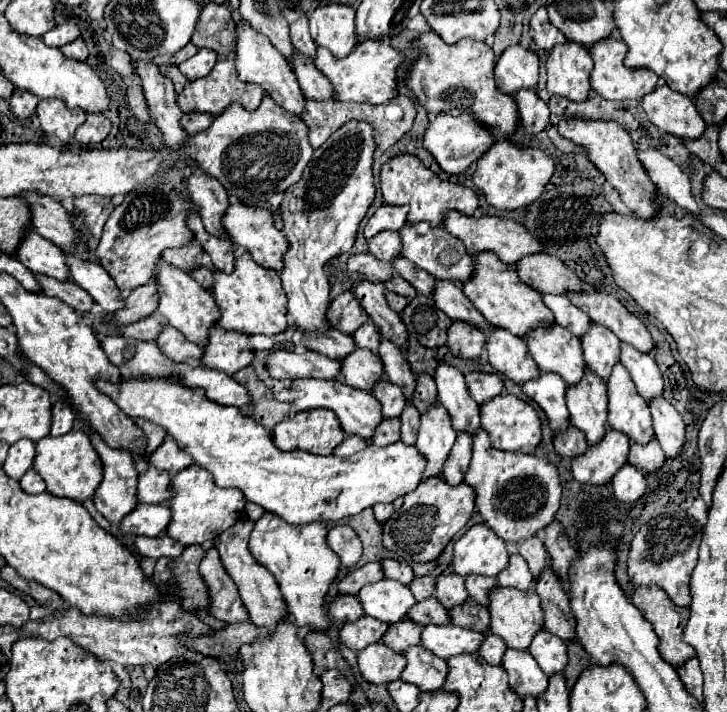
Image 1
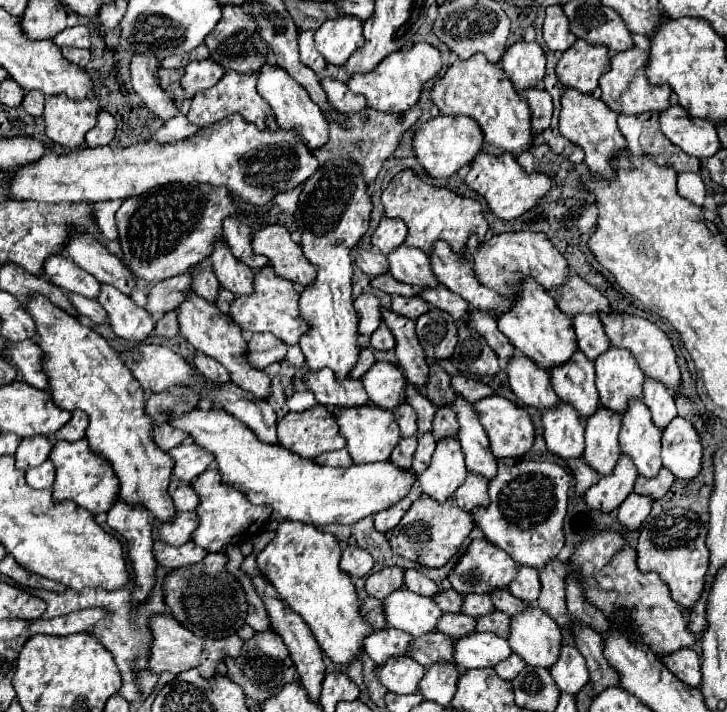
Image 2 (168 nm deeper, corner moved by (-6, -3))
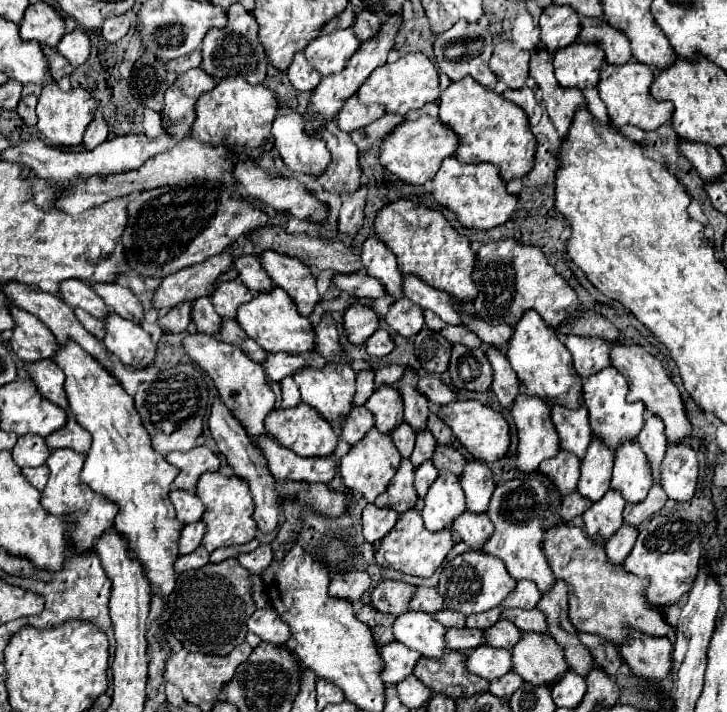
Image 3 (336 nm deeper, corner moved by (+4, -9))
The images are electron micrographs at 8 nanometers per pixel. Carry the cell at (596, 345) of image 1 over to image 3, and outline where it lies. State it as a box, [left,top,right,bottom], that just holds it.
[584,365,644,451]

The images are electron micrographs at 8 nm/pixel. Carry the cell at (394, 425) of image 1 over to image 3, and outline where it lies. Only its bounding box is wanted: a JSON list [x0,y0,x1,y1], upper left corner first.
[388,459,418,515]

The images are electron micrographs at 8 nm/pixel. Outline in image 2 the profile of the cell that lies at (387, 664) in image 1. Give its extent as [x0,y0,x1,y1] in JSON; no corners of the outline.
[376,655,426,693]

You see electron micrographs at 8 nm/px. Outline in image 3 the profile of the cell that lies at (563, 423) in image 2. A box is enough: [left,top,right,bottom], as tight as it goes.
[540,449,580,497]

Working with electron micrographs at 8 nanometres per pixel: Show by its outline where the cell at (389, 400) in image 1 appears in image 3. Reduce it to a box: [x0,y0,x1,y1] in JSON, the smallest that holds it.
[390,423,416,457]

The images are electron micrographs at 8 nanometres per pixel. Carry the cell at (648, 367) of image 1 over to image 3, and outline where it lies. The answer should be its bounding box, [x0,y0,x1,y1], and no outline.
[638,413,668,483]

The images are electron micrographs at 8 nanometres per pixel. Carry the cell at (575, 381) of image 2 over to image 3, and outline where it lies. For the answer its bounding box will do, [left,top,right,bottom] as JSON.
[552,405,592,461]

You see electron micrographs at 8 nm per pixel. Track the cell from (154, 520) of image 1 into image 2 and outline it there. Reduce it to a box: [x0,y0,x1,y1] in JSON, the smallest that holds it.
[154,511,198,545]

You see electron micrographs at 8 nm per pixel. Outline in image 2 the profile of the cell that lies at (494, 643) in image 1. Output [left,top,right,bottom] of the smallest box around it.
[496,655,526,679]

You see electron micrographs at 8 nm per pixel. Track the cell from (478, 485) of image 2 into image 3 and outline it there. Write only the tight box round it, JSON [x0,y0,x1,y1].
[452,511,494,551]

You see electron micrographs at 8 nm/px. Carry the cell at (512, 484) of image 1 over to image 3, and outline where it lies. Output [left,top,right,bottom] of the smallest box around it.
[484,477,556,593]

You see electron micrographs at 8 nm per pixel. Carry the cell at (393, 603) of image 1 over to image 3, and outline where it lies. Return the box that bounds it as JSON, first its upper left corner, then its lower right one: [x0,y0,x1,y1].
[394,611,446,659]

